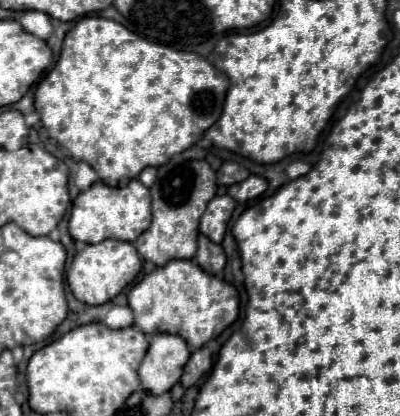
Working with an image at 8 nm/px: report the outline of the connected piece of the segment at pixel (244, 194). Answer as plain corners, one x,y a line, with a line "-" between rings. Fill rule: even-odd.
251,175
249,179
245,179
245,181
237,183
237,185
231,185
227,189
227,195
231,195
239,203
245,203
245,201
257,199
265,189
267,189
267,181
257,177
257,175

